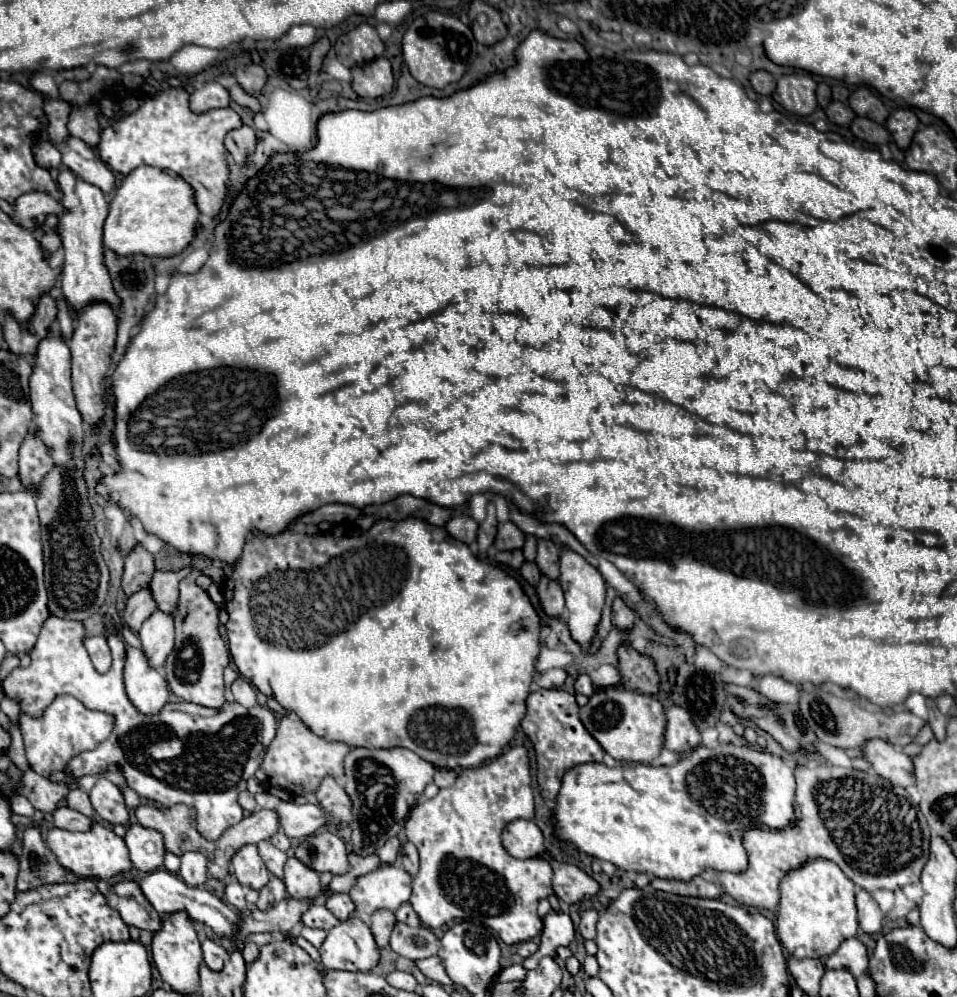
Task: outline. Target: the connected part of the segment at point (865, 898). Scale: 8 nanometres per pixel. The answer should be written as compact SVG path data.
M861 888L855 890L857 914L859 914L859 926L865 934L879 934L883 928L883 912L879 910L879 904L873 900L873 896Z

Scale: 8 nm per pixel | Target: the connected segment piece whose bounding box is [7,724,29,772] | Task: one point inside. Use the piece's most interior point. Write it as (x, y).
(16, 755)

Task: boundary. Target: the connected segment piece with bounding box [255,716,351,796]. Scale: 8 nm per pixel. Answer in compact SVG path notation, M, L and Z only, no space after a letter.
M285 716L279 720L277 734L267 746L255 778L265 788L279 786L287 792L293 792L293 796L301 792L315 792L325 776L333 776L335 780L343 778L343 758L349 754L349 750L351 748L343 742L325 742L323 738L317 738L317 734L313 734L297 716Z

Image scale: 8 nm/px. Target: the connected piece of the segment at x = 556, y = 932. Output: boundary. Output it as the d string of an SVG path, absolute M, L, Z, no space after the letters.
M551 910L549 918L543 920L543 932L541 932L541 944L539 944L539 950L530 957L526 958L522 965L527 970L533 970L537 968L539 962L545 956L551 956L555 958L557 956L557 948L559 946L569 946L571 940L573 940L573 934L575 934L575 928L573 928L573 922L567 914L563 912L555 912Z

